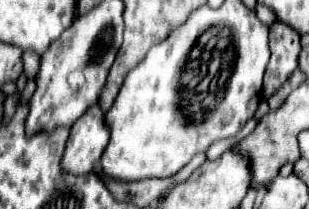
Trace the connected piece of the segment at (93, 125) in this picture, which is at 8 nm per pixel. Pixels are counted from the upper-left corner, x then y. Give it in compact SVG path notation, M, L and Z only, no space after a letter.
M99 106L89 108L87 114L83 114L73 126L71 126L71 134L63 152L63 160L61 166L67 174L73 176L85 176L89 172L93 172L93 168L99 164L99 156L103 154L103 148L107 146L107 126L103 124L103 112Z

